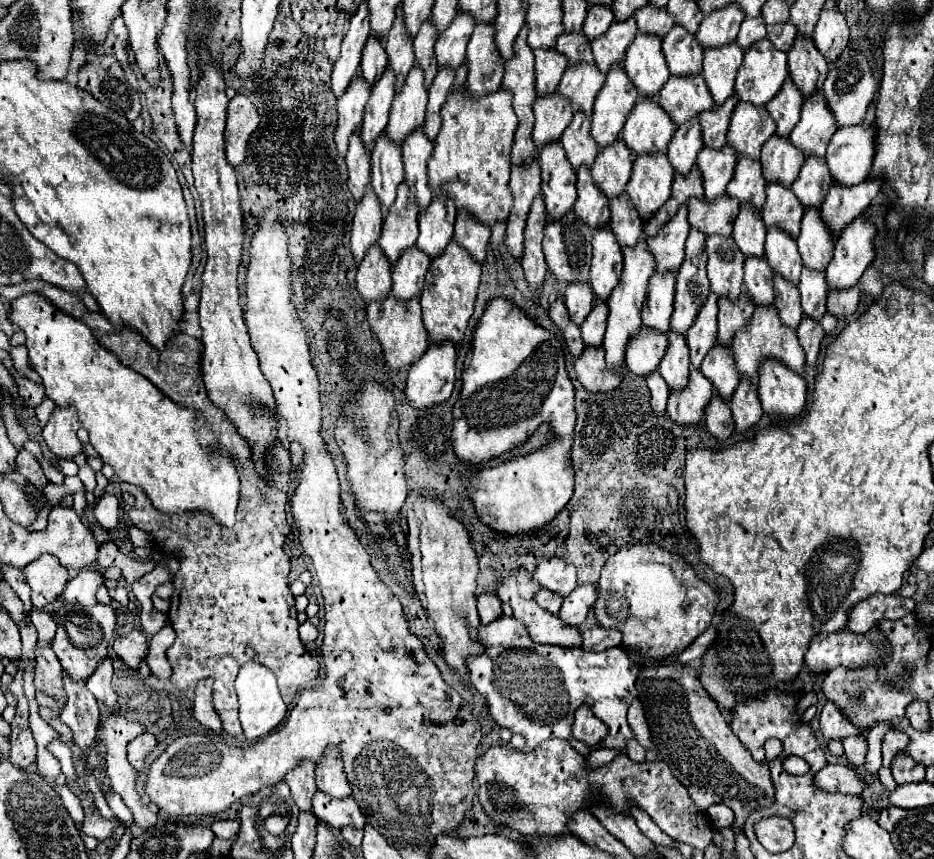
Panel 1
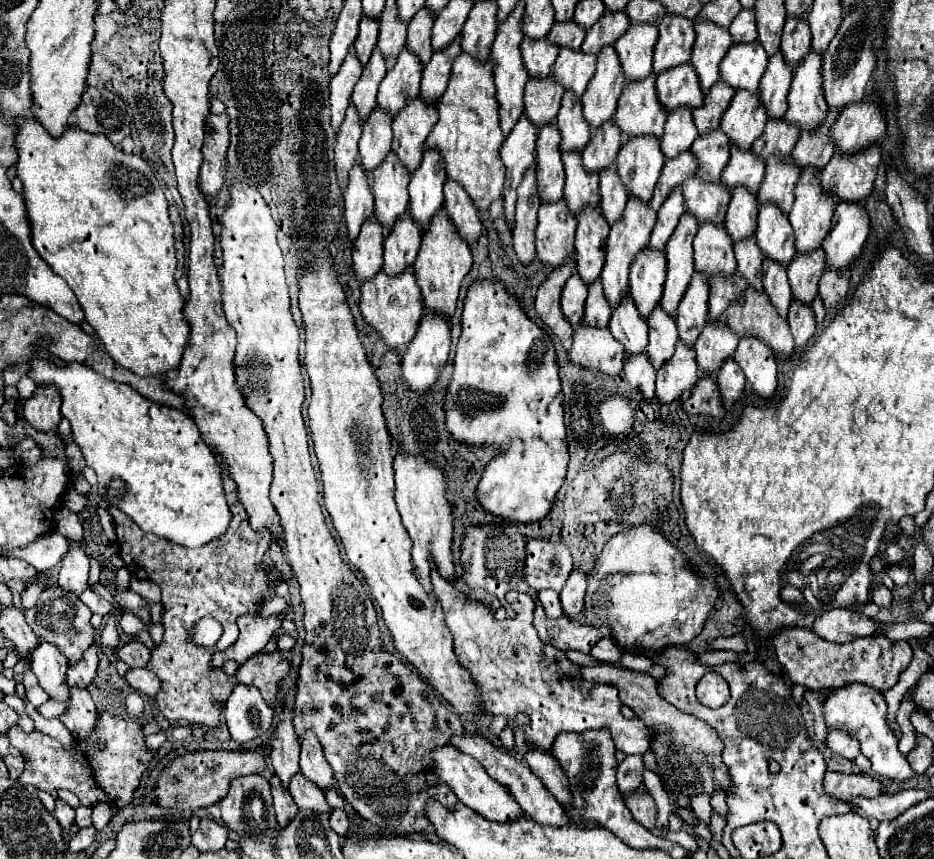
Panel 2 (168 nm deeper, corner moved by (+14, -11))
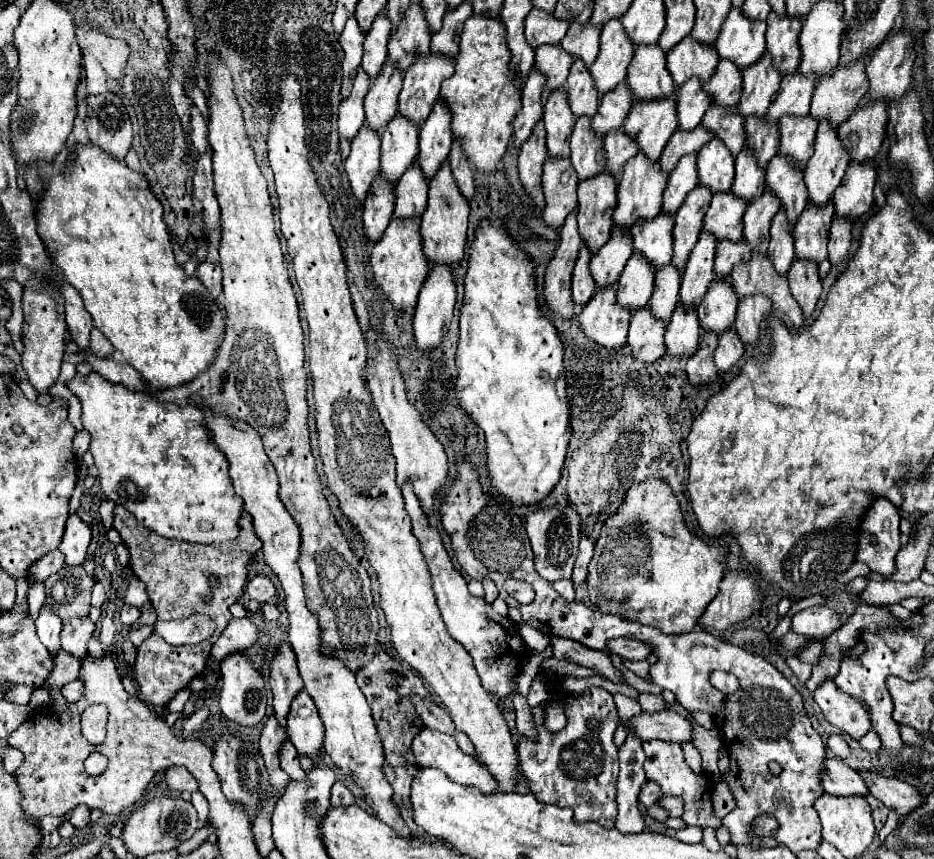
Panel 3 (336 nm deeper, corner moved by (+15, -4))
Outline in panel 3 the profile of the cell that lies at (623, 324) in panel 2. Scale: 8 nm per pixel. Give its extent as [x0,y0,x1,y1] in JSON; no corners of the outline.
[617,253,653,311]

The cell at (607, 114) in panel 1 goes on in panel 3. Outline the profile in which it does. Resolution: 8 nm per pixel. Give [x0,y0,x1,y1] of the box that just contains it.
[589,19,635,93]

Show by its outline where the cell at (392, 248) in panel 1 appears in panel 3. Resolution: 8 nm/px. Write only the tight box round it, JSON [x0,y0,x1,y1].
[381,115,419,183]

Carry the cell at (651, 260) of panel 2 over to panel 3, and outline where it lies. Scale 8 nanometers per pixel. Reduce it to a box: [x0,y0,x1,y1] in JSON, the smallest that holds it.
[631,213,673,269]

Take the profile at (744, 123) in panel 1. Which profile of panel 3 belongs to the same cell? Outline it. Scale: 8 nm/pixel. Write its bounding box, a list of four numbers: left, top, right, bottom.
[739,51,781,117]

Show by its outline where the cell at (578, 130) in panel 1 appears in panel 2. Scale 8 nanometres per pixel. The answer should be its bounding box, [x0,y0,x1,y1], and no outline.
[556,92,590,152]

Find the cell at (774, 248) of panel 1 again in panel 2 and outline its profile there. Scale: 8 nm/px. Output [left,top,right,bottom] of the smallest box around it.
[754,208,794,266]

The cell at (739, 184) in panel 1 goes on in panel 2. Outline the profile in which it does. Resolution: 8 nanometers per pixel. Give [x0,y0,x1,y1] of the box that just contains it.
[720,148,764,194]

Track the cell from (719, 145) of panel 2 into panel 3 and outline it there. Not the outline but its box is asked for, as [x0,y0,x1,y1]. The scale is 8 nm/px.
[701,105,745,155]

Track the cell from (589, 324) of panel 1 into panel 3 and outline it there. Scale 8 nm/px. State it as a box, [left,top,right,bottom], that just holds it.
[591,227,633,289]

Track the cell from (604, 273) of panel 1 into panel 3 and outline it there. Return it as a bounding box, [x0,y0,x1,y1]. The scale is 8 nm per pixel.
[577,171,617,253]

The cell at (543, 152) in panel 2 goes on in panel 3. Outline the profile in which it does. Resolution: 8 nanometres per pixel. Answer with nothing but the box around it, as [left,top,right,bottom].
[543,89,577,157]

